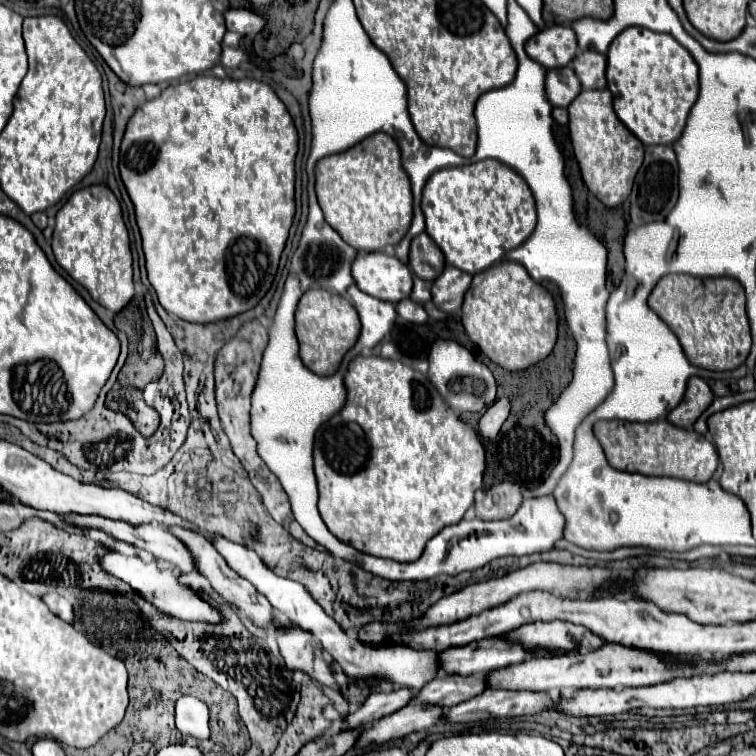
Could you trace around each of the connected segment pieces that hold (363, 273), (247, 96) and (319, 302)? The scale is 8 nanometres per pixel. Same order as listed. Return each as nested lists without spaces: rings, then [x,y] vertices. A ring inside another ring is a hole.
[[[357,252],[351,276],[361,292],[393,304],[407,298],[413,286],[409,268],[385,252]]]
[[[197,76],[189,82],[171,84],[167,86],[157,98],[147,100],[141,104],[135,114],[129,118],[123,142],[121,142],[121,160],[119,160],[119,172],[121,180],[127,188],[127,194],[135,206],[135,220],[141,232],[143,240],[143,252],[145,252],[145,266],[151,286],[157,292],[159,304],[171,314],[181,320],[189,322],[215,322],[233,314],[241,314],[245,310],[251,310],[269,290],[279,256],[283,252],[285,240],[289,236],[291,220],[295,214],[295,154],[297,154],[297,130],[293,126],[293,120],[285,108],[285,104],[277,98],[277,94],[263,82],[253,78],[243,80],[231,80],[231,78],[215,78],[215,76]]]
[[[323,288],[307,290],[297,304],[295,334],[299,340],[301,362],[319,376],[333,374],[339,368],[345,352],[357,340],[357,312],[353,310],[351,302],[339,294],[331,294]]]

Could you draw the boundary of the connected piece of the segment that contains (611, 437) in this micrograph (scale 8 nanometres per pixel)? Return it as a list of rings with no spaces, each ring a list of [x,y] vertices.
[[[599,420],[593,432],[607,456],[607,462],[615,470],[639,472],[645,476],[673,476],[681,480],[707,482],[719,464],[717,450],[701,434],[685,428],[677,428],[667,420],[657,422],[623,422],[623,420]]]

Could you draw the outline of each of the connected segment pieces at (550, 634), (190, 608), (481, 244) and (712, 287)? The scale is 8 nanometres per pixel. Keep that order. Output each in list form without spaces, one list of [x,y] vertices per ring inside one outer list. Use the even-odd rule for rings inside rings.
[[[531,622],[517,628],[515,632],[505,634],[505,638],[521,638],[525,646],[561,646],[569,652],[573,652],[573,646],[581,646],[581,642],[585,642],[581,650],[597,648],[603,644],[603,640],[591,634],[587,628],[569,622]]]
[[[105,552],[101,558],[99,558],[99,564],[101,568],[127,582],[133,590],[137,590],[147,602],[151,602],[157,610],[169,614],[169,616],[175,616],[179,620],[189,620],[189,622],[205,622],[205,624],[211,624],[211,626],[217,626],[223,622],[223,614],[219,612],[219,608],[211,606],[209,602],[205,602],[189,584],[183,584],[179,582],[179,576],[173,572],[173,570],[163,570],[157,566],[157,560],[151,560],[151,562],[145,562],[141,556],[137,554],[121,554],[121,552]]]
[[[479,160],[467,166],[437,170],[423,188],[421,210],[425,216],[425,232],[441,248],[441,252],[445,254],[445,262],[451,266],[459,266],[469,274],[489,268],[507,250],[513,250],[519,244],[523,244],[523,240],[529,238],[537,224],[535,200],[531,196],[527,182],[499,160]]]
[[[687,274],[663,276],[649,296],[649,308],[673,330],[693,366],[733,370],[749,356],[751,334],[745,314],[745,290],[733,278],[695,278]]]

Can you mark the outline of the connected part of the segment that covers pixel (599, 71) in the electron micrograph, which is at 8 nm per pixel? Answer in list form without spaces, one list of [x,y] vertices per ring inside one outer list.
[[[593,50],[577,54],[571,62],[583,88],[605,88],[607,86],[605,64],[607,64],[605,56],[599,52],[593,52]]]

